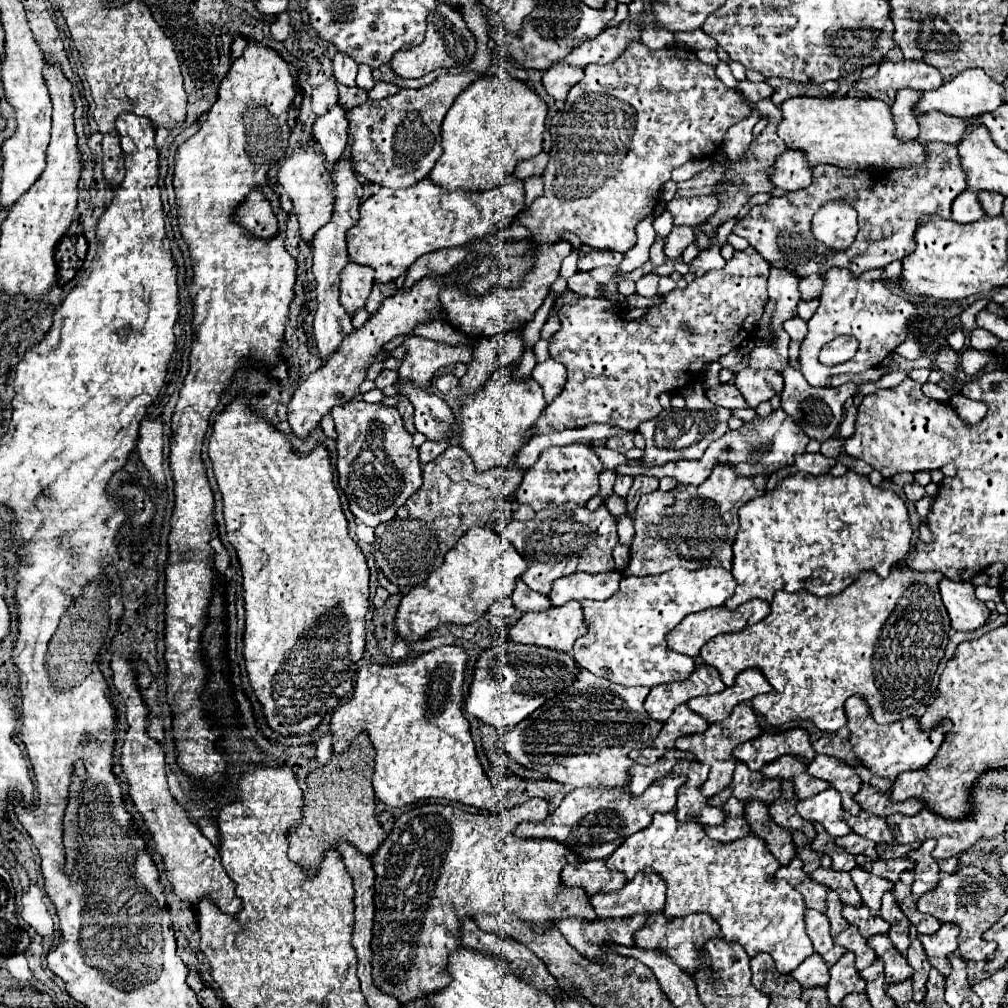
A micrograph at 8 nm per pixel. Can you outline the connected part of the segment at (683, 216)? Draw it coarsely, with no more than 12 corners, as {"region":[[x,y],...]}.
{"region":[[675,196],[667,208],[675,224],[693,226],[719,208],[719,196]]}

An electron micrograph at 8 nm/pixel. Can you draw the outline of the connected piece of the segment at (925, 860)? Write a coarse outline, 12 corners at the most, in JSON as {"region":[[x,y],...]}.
{"region":[[925,840],[909,856],[915,866],[915,896],[937,886],[941,870],[931,856],[937,842]]}

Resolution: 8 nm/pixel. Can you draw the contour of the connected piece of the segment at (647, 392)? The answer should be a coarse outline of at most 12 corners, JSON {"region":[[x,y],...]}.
{"region":[[755,248],[627,320],[559,310],[563,392],[529,438],[637,430],[755,332]]}

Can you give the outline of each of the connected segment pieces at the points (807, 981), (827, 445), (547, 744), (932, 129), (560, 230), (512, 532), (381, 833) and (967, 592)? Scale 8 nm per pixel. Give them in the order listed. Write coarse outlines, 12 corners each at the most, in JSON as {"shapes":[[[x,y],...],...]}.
{"shapes":[[[817,952],[791,974],[803,988],[827,986],[829,964]],[[833,436],[821,444],[821,454],[837,458],[843,438]],[[583,670],[503,736],[573,788],[625,788],[663,728],[647,688]],[[931,110],[917,116],[919,140],[957,144],[965,122]],[[685,48],[585,66],[535,246],[627,252],[671,170],[751,108]],[[559,506],[503,530],[549,594],[579,570],[615,570],[617,518]],[[367,736],[307,774],[289,858],[313,872],[341,840],[367,856],[375,818]],[[969,582],[939,590],[955,630],[975,630],[991,612]]]}

